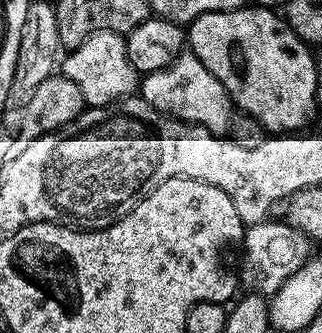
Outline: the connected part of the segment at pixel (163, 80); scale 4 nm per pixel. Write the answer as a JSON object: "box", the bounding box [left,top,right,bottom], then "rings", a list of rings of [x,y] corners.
{"box":[138,52,234,135],"rings":[[[190,52],[180,54],[170,65],[158,72],[143,75],[138,94],[154,109],[179,118],[181,122],[206,128],[211,134],[223,135],[231,127],[234,103],[228,97],[226,88],[222,88],[210,68],[206,68],[206,64],[202,64],[202,60],[198,60],[198,56]]]}

